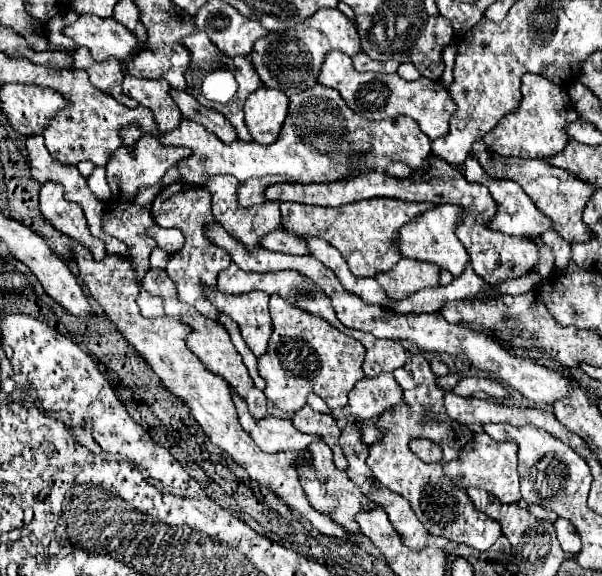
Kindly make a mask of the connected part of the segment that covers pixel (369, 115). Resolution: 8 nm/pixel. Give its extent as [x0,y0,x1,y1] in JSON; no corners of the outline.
[318,50,454,138]

